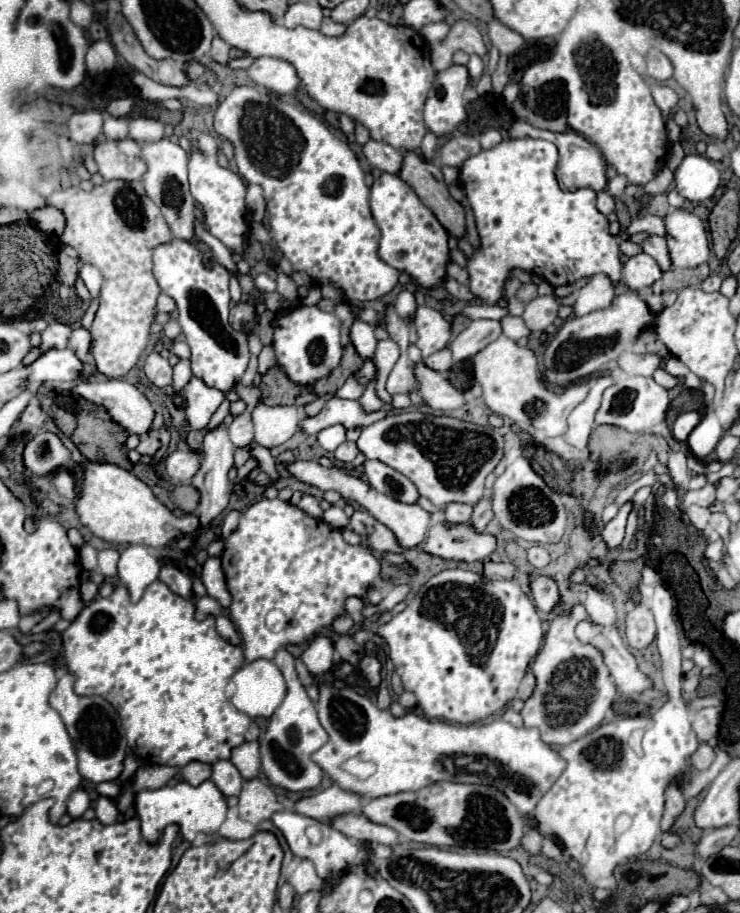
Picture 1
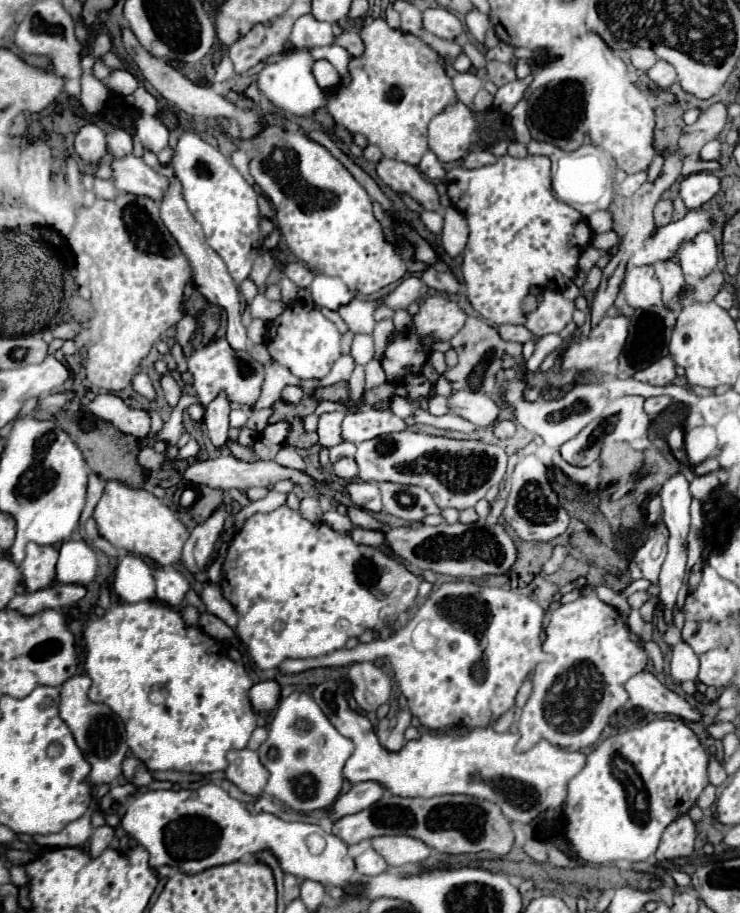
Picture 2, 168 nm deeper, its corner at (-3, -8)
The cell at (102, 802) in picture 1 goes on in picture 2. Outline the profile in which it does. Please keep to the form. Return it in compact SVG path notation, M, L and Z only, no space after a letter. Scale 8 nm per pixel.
M100 826L100 828L96 828L96 830L92 832L92 836L90 836L90 846L88 846L90 858L100 856L100 854L110 846L112 838L114 838L114 830L112 830L110 826Z

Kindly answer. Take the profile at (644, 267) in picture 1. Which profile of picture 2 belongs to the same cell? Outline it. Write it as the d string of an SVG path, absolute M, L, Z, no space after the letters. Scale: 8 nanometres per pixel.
M652 266L630 268L624 276L622 292L632 308L650 308L662 304L660 284Z

